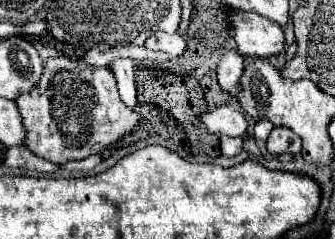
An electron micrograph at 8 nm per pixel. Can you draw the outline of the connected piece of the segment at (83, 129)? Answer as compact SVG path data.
M54 57L46 61L40 83L30 93L22 93L16 99L16 105L20 109L20 115L24 117L24 127L28 131L26 147L38 157L48 159L52 163L68 163L84 159L92 153L104 153L106 147L120 141L124 135L130 135L130 131L134 129L134 121L138 117L136 111L128 109L118 97L116 78L108 66L86 65L80 61L68 61L66 57Z

